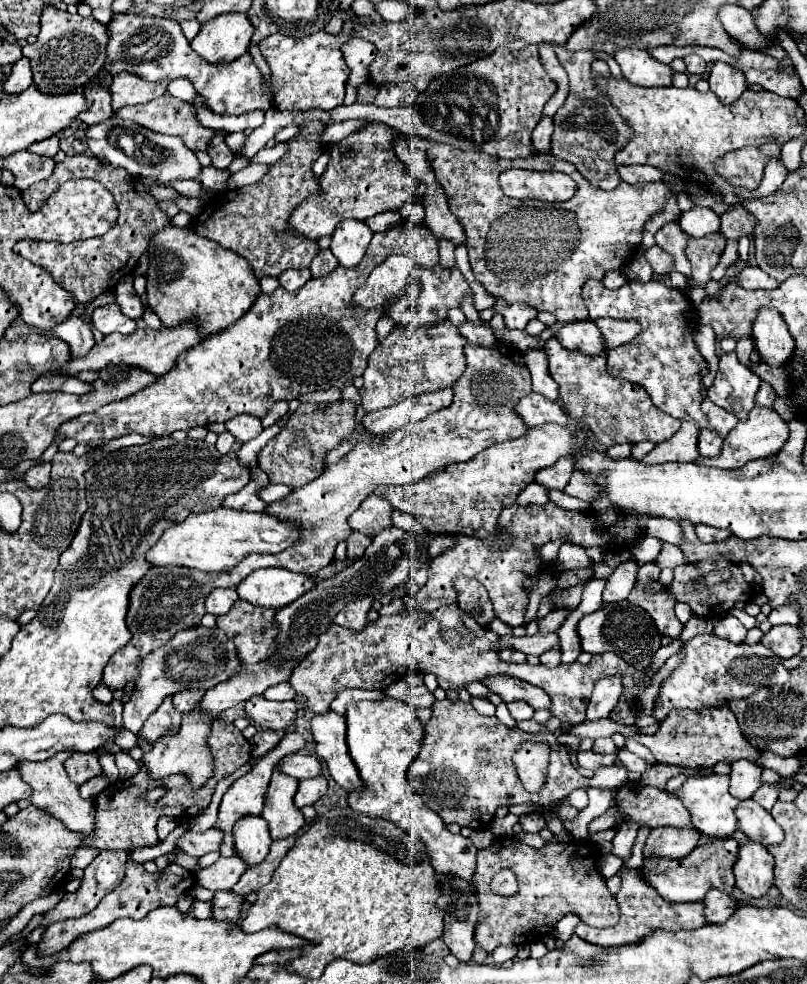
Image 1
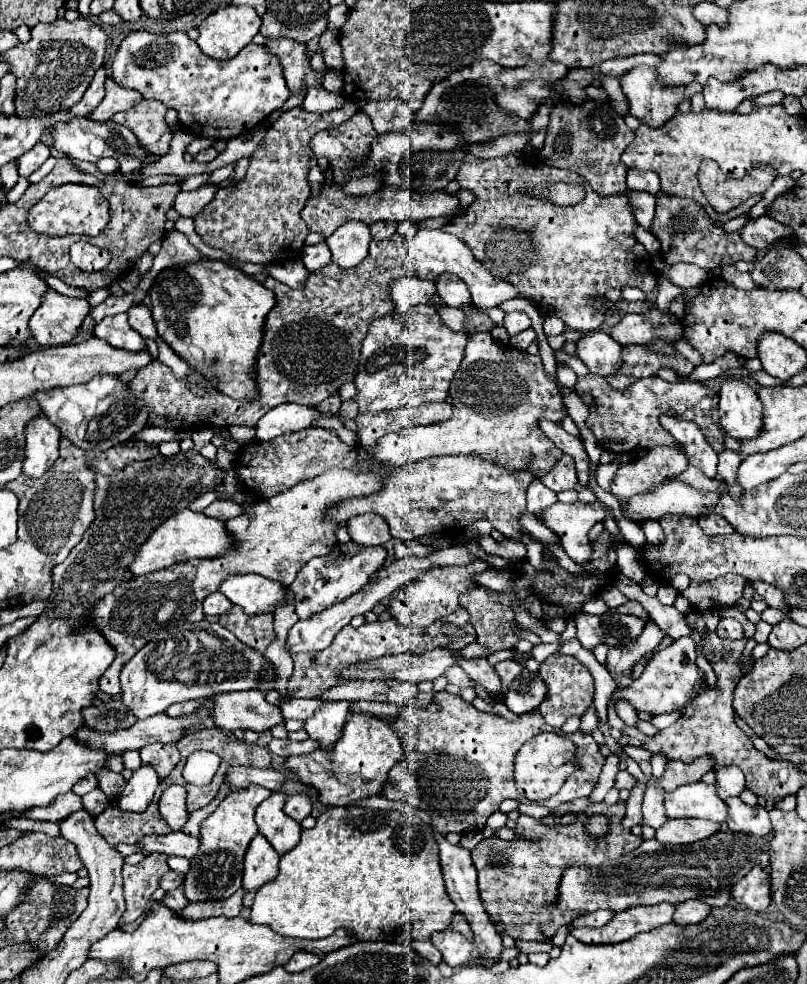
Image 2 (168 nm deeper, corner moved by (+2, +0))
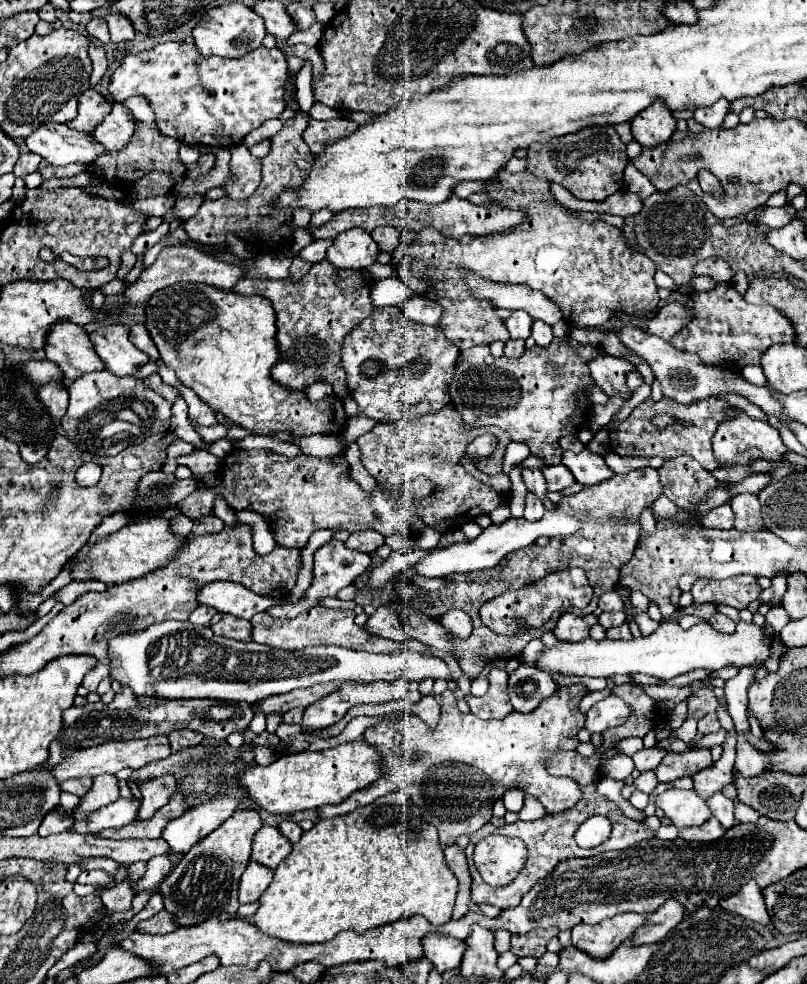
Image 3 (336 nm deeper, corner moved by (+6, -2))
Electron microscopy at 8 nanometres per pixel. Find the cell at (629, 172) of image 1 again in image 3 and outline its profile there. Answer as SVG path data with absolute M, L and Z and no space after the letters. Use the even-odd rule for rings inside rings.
M629 165L629 167L625 169L625 183L627 183L629 191L637 193L641 199L647 199L649 195L653 195L653 193L657 191L657 189L651 185L651 181L649 181L643 173L639 173L633 165Z

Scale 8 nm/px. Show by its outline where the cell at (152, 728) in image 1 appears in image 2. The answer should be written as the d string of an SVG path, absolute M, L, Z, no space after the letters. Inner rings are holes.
M151 743L143 747L139 753L143 763L153 763L159 769L161 779L165 779L173 771L173 767L179 763L179 751L175 743L167 743L167 745Z

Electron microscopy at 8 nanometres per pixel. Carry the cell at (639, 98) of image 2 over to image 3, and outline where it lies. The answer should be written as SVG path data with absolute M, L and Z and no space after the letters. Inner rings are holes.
M657 99L631 121L631 131L633 139L641 143L641 147L657 147L671 139L675 131L675 119L671 111L667 111L665 103Z

